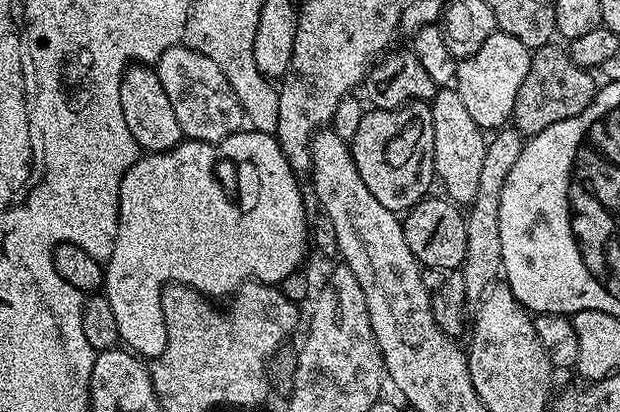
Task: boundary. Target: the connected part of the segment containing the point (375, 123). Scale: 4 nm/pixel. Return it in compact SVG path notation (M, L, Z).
M418 104L403 105L400 109L368 108L361 123L357 123L357 135L350 141L351 158L361 175L361 183L369 187L373 199L381 207L389 207L397 215L406 214L415 202L424 196L425 190L415 185L415 176L419 173L419 161L415 152L419 149L419 140L424 140L425 113Z

